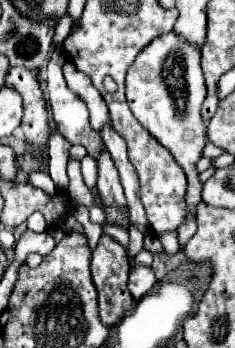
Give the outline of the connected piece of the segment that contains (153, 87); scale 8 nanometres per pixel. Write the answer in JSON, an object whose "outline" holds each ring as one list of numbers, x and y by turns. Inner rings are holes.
{"outline":[[169,31,167,35,153,39,127,69,125,93,127,93,127,105,139,119,139,123,143,123,143,127,151,131,151,135,163,147,167,147,175,157,175,161,185,169,189,181,185,195,187,217,177,229,179,243,183,247,197,231,195,207,201,201,201,183,199,173,195,171,195,163,201,159,201,151,207,143,205,125,201,119,201,105,205,101,205,79,199,65,199,47,187,43,185,39,179,39,175,31]]}

